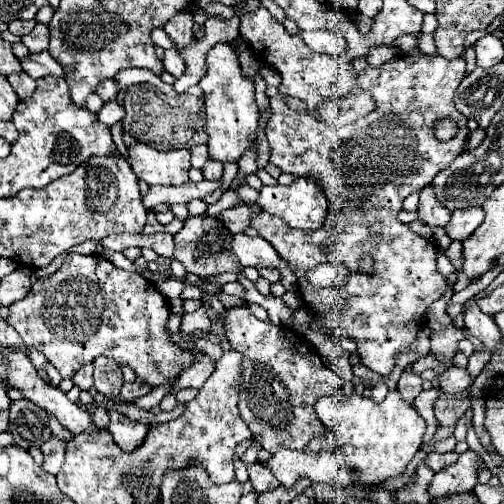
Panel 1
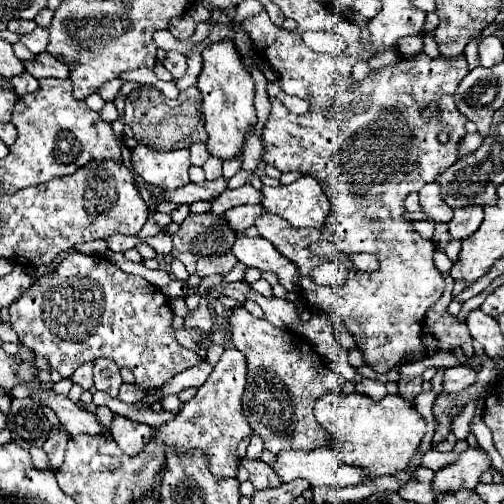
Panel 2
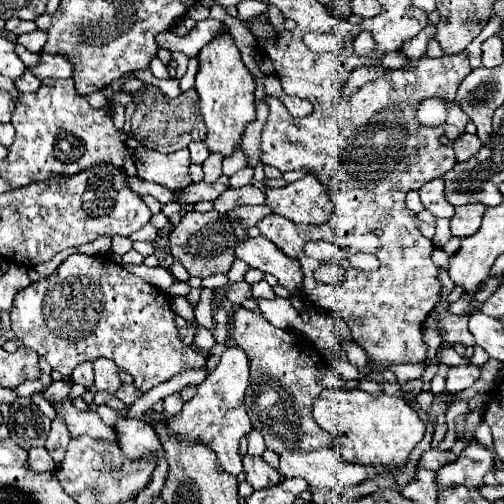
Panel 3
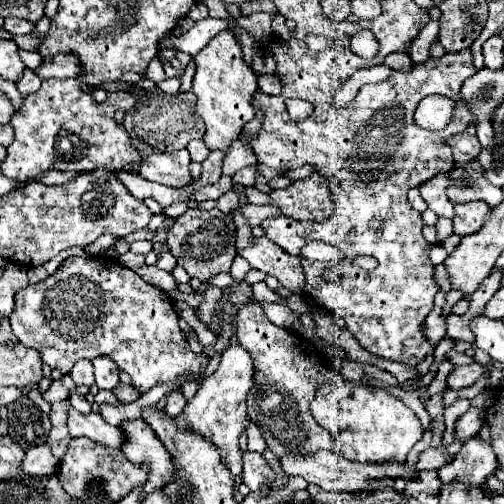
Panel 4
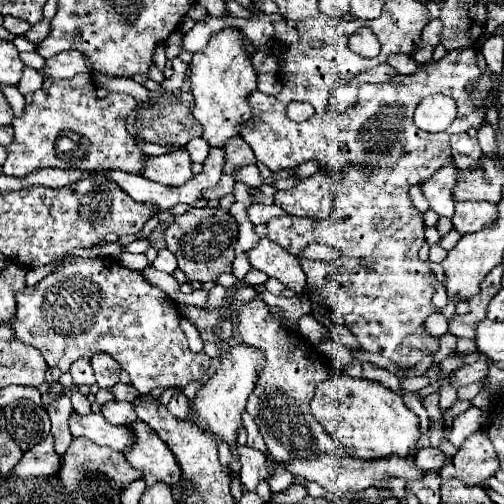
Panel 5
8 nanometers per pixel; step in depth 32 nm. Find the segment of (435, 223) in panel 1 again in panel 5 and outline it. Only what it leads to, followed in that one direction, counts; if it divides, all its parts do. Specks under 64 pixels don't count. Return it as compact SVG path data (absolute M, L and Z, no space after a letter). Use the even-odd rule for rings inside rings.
M448 160L422 184L422 192L430 202L430 208L440 216L454 216L454 186L458 182L458 168L454 160Z

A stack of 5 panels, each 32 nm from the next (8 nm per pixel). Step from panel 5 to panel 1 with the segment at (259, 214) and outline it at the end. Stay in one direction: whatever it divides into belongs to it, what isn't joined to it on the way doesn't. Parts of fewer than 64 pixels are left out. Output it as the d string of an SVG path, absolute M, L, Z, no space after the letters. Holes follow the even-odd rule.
M242 204L242 206L234 206L230 210L224 210L220 214L220 220L224 222L224 226L232 234L238 234L238 232L244 232L250 226L250 222L252 222L256 212L260 212L258 206L246 206L246 204Z

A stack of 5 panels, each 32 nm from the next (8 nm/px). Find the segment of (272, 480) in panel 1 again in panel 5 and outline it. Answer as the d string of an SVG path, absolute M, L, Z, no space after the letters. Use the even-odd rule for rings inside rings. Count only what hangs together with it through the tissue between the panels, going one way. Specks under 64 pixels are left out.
M238 444L236 446L238 452L238 460L240 460L240 480L248 490L256 490L260 480L268 478L268 470L266 470L266 456L262 452L258 452L256 448Z

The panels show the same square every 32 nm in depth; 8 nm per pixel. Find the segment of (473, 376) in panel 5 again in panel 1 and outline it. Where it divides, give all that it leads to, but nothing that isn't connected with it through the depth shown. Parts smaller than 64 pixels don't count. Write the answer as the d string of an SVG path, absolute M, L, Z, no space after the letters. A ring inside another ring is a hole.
M450 366L440 374L440 388L446 394L458 394L458 392L466 390L468 384L472 384L472 376L466 368Z

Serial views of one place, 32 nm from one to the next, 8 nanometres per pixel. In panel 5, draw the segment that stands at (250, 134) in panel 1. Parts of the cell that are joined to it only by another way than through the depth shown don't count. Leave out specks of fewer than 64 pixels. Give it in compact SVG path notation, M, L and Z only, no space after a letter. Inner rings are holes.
M230 26L210 36L206 48L196 52L190 62L190 84L196 100L194 116L204 128L202 138L210 146L224 146L228 138L236 136L236 126L250 118L250 108L246 96L256 90L256 72L252 68L252 58L246 52L244 34L240 28Z

